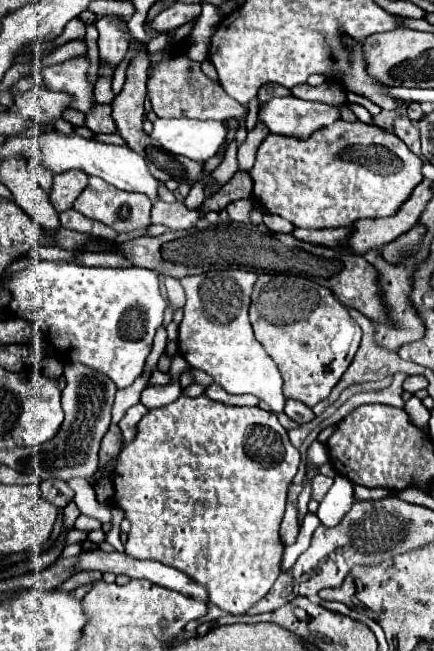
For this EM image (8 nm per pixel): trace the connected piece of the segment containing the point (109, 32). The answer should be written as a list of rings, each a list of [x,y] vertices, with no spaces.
[[[114,17],[98,19],[96,29],[100,33],[98,37],[100,59],[104,59],[116,69],[128,51],[128,39],[124,37],[124,29],[120,29],[120,21],[114,21]]]

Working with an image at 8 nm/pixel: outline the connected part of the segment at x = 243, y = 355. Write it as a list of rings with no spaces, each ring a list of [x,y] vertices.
[[[218,269],[208,271],[202,275],[192,275],[182,279],[182,287],[186,291],[186,305],[184,305],[184,319],[180,323],[180,335],[178,335],[178,353],[186,359],[186,363],[192,369],[206,371],[214,377],[214,383],[222,385],[228,393],[250,393],[260,397],[266,405],[272,407],[272,411],[282,411],[286,405],[286,397],[282,393],[282,377],[264,347],[256,341],[248,309],[250,309],[250,295],[254,289],[258,275],[244,269]]]

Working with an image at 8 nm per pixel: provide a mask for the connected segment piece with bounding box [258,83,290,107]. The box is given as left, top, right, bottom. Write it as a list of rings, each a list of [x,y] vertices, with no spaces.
[[[268,83],[268,85],[260,87],[260,93],[258,93],[258,105],[262,107],[262,105],[268,103],[270,99],[274,99],[274,97],[284,97],[284,95],[288,95],[288,93],[290,93],[288,89],[284,89],[284,87],[276,85],[276,83]]]

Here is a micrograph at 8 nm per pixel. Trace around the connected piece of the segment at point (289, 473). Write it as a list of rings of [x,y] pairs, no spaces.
[[[180,395],[180,397],[178,397],[174,403],[170,403],[170,405],[164,405],[164,407],[158,407],[158,409],[148,409],[146,415],[144,415],[144,417],[140,419],[140,423],[138,423],[138,433],[136,433],[134,441],[128,443],[128,445],[120,451],[120,455],[118,455],[118,467],[116,467],[116,471],[114,471],[114,491],[116,491],[116,493],[114,493],[114,505],[118,505],[118,507],[126,513],[126,519],[130,519],[130,523],[132,523],[132,529],[130,529],[130,533],[128,533],[128,541],[126,541],[124,549],[126,549],[126,553],[128,553],[130,557],[134,557],[134,559],[160,561],[160,563],[164,563],[164,565],[168,565],[168,567],[174,567],[174,569],[186,573],[186,575],[192,577],[196,583],[208,587],[210,603],[218,605],[222,611],[228,611],[228,613],[232,613],[232,615],[244,615],[252,605],[256,605],[256,603],[272,589],[276,577],[280,575],[280,559],[282,559],[282,551],[284,551],[284,545],[282,545],[282,541],[280,541],[280,523],[282,523],[284,509],[286,509],[286,491],[288,491],[288,485],[292,483],[292,479],[294,479],[294,475],[296,475],[296,471],[298,471],[298,465],[300,465],[300,451],[290,443],[288,433],[286,433],[286,429],[280,425],[278,417],[276,417],[272,411],[266,411],[266,409],[262,409],[262,407],[230,407],[230,405],[224,405],[224,403],[218,403],[218,401],[210,399],[210,397],[206,397],[206,395],[200,395],[200,397]]]

